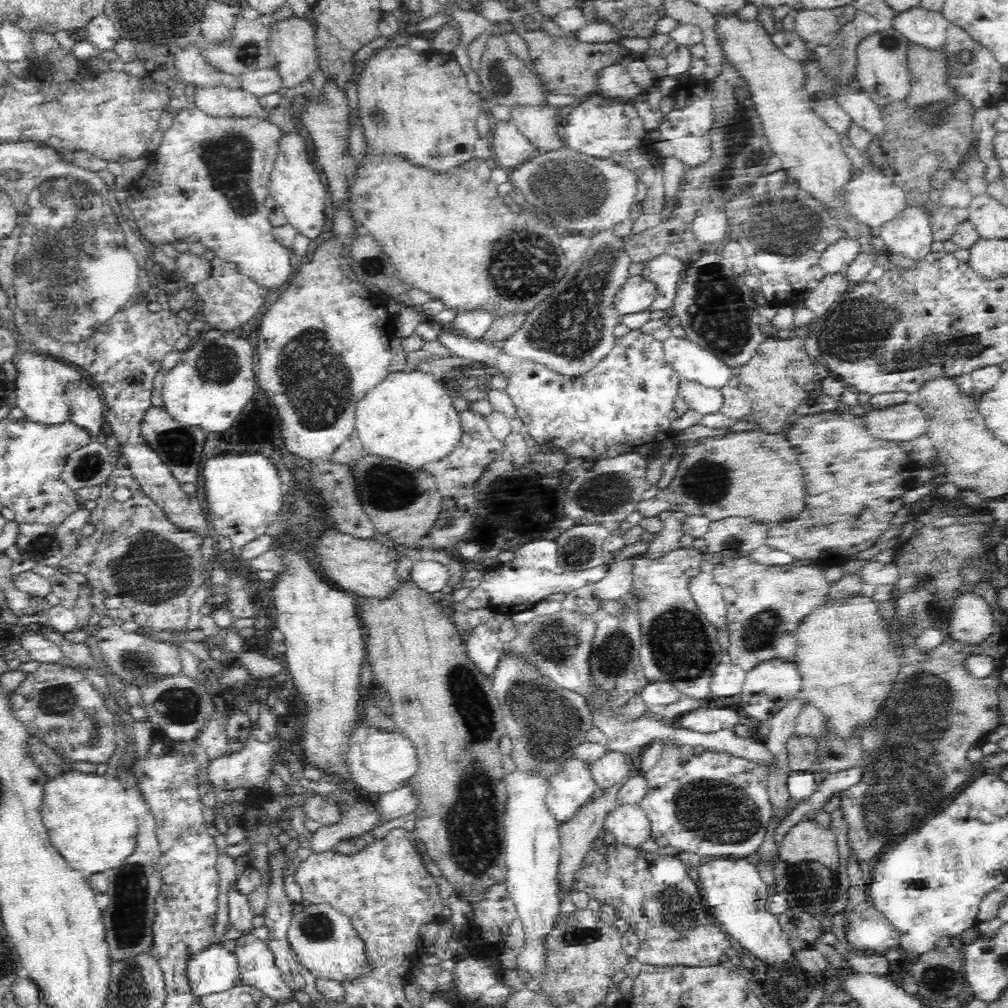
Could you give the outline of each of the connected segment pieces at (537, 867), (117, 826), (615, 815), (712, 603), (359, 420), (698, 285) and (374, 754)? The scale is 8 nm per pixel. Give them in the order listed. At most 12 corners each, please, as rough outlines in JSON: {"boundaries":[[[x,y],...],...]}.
{"boundaries":[[[506,772],[506,880],[541,984],[562,913],[561,824],[538,773]],[[71,771],[45,785],[41,814],[77,871],[134,854],[136,818],[112,776]],[[618,805],[603,831],[616,842],[638,847],[651,823],[637,805]],[[713,573],[692,575],[687,587],[712,625],[726,628],[723,590]],[[394,372],[355,411],[364,452],[416,470],[461,414],[431,373]],[[719,250],[692,256],[675,304],[690,342],[732,368],[767,338],[756,292]],[[354,728],[347,764],[358,787],[386,795],[418,773],[396,730]]]}

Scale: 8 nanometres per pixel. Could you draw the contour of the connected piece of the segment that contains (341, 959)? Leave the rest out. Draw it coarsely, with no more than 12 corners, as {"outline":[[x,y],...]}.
{"outline":[[328,904],[294,913],[287,932],[315,979],[374,972],[351,918]]}

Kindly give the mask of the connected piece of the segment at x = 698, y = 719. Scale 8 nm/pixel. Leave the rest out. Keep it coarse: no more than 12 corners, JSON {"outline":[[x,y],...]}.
{"outline":[[702,707],[676,725],[702,734],[732,730],[742,712]]}

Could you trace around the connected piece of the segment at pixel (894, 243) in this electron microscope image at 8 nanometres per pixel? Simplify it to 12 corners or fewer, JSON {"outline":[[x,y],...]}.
{"outline":[[906,206],[880,237],[888,252],[920,263],[934,242],[928,215]]}

